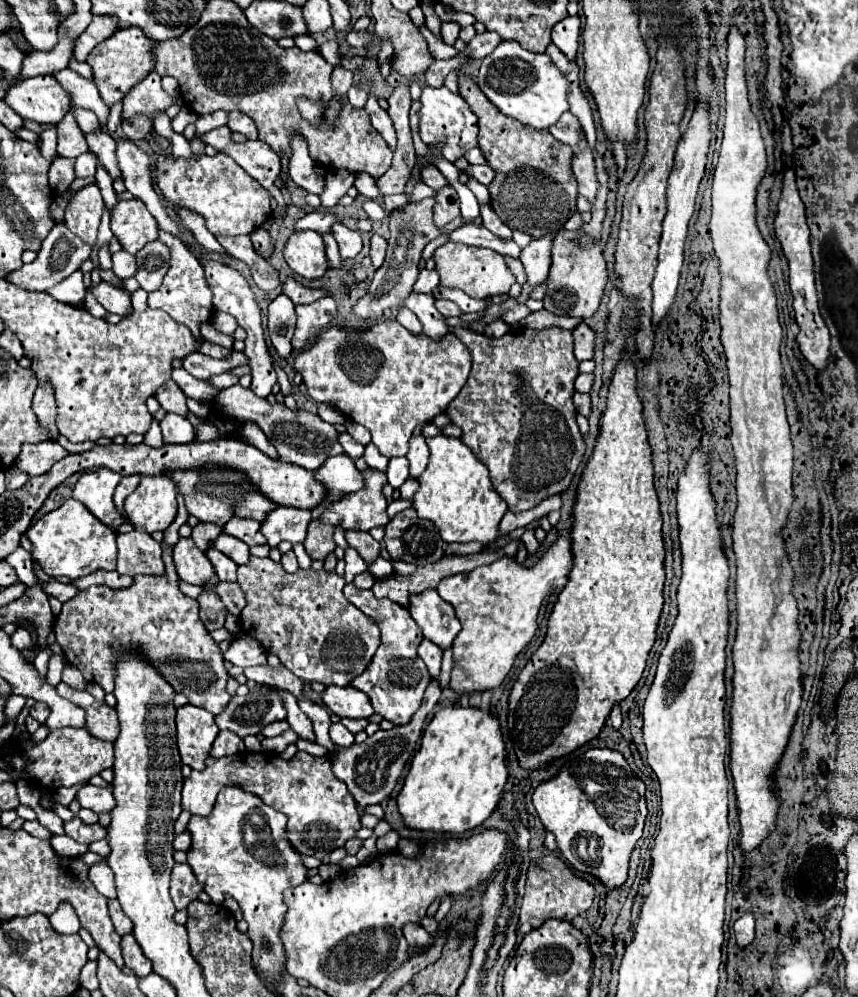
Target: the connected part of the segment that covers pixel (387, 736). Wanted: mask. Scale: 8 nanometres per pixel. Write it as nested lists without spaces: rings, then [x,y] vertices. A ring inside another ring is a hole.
[[[432,681],[424,693],[424,701],[422,701],[422,707],[416,711],[416,715],[410,719],[408,725],[400,725],[400,727],[394,727],[390,731],[378,731],[374,735],[370,735],[364,743],[356,743],[348,749],[342,749],[338,747],[338,757],[332,757],[332,771],[338,779],[344,779],[344,783],[348,785],[352,797],[356,799],[358,803],[358,809],[360,813],[364,813],[364,809],[368,805],[376,805],[380,803],[382,799],[386,799],[398,777],[402,775],[402,769],[404,765],[408,763],[410,755],[414,753],[414,745],[416,741],[422,737],[422,729],[424,729],[424,721],[428,717],[428,713],[432,713],[432,709],[436,707],[438,703],[438,697],[440,697],[442,689],[438,687],[436,681]]]

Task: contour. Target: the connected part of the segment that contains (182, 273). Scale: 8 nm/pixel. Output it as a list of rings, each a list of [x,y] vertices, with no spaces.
[[[160,231],[160,241],[164,241],[172,249],[172,265],[170,265],[170,271],[166,273],[162,285],[156,291],[148,293],[148,307],[166,311],[178,323],[186,325],[192,331],[192,335],[200,341],[202,339],[200,323],[210,321],[214,315],[212,295],[210,295],[210,289],[206,287],[206,281],[204,281],[204,269],[194,259],[194,255],[190,255],[190,251],[186,251],[186,247],[182,247],[182,243],[176,237],[172,237],[170,233]]]

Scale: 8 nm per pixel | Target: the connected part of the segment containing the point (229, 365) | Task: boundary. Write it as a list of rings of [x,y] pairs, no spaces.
[[[194,351],[182,359],[182,367],[196,379],[210,379],[212,375],[220,375],[242,365],[248,365],[248,359],[240,351],[232,351],[226,359],[212,359]]]

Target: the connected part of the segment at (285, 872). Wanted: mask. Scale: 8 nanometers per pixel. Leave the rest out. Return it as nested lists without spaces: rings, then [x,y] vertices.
[[[224,787],[218,793],[214,811],[208,817],[194,815],[186,831],[192,835],[188,865],[198,883],[216,905],[221,905],[226,895],[238,901],[248,921],[248,937],[254,943],[252,959],[258,977],[262,981],[264,975],[268,975],[268,979],[278,979],[280,973],[286,971],[286,955],[282,953],[284,947],[278,935],[286,913],[282,893],[306,881],[306,867],[300,863],[302,855],[286,841],[286,815],[264,805],[262,799],[240,787]]]

